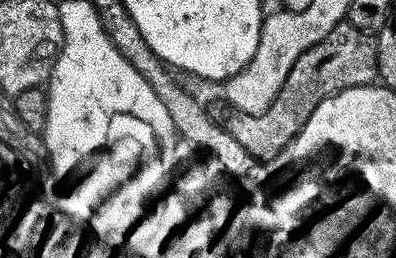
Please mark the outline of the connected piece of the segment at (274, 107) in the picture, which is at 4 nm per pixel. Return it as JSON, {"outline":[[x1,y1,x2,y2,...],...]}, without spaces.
{"outline":[[343,21,337,23,312,49,300,53,296,65,288,73,276,101,264,109,264,113,243,113,231,103,219,101,215,107,209,108,212,121,224,129,237,141,244,145,252,157,263,161,271,161,282,150,293,144,294,138,304,129,308,117,316,113,316,105,344,89,353,87,369,87,378,79,378,62,376,61,375,36,369,31,361,31,356,26]]}

